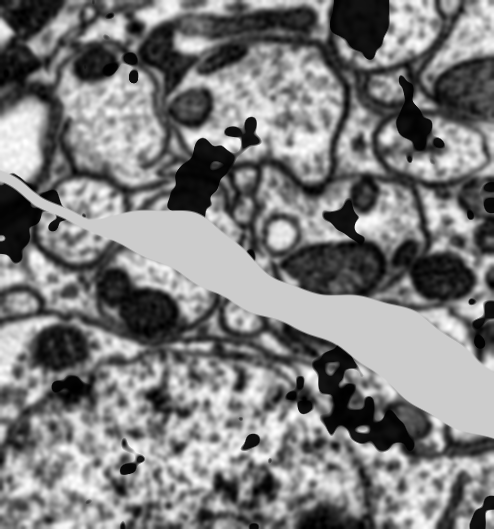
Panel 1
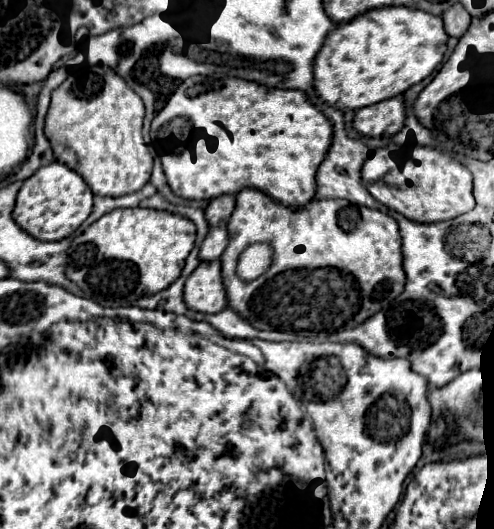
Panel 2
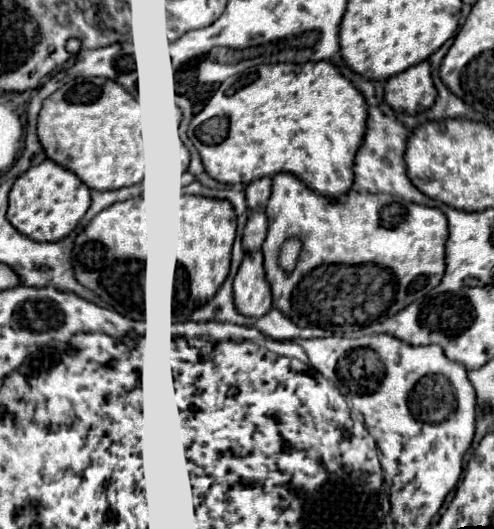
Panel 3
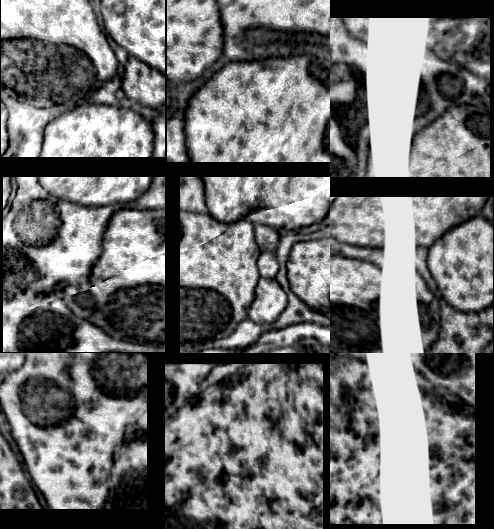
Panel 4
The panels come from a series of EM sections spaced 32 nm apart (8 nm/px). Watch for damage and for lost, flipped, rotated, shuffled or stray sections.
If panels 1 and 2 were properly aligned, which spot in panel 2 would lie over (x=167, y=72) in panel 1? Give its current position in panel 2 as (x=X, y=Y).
(x=153, y=94)

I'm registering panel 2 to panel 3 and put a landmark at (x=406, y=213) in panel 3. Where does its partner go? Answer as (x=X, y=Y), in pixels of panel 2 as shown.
(x=361, y=215)

